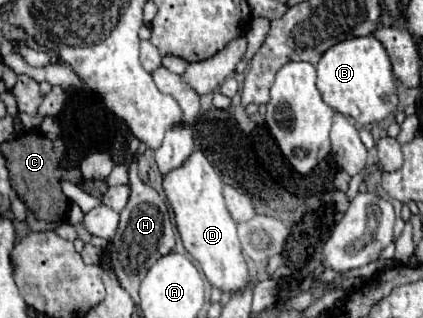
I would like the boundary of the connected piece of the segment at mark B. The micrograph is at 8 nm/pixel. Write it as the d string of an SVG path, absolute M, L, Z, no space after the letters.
M375 35L345 39L329 47L317 63L317 89L327 105L347 117L353 117L359 125L379 123L397 109L397 89L391 61Z

